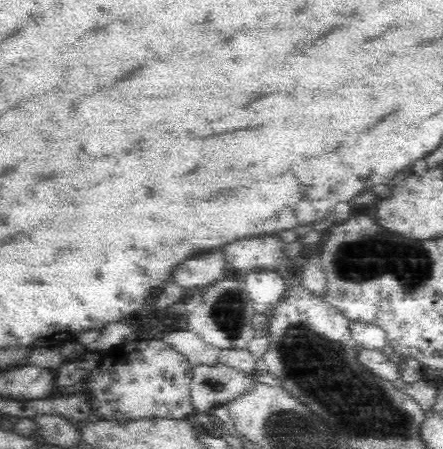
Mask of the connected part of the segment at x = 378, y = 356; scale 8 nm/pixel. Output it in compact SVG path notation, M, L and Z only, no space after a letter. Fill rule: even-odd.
M361 347L354 352L358 364L368 369L372 375L385 381L400 381L403 379L402 366L387 351Z

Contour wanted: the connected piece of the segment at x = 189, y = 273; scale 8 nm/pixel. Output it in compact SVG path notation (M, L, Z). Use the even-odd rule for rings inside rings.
M214 251L186 260L180 264L180 268L176 268L172 278L186 288L202 291L205 286L220 282L230 275L225 256L220 251Z

